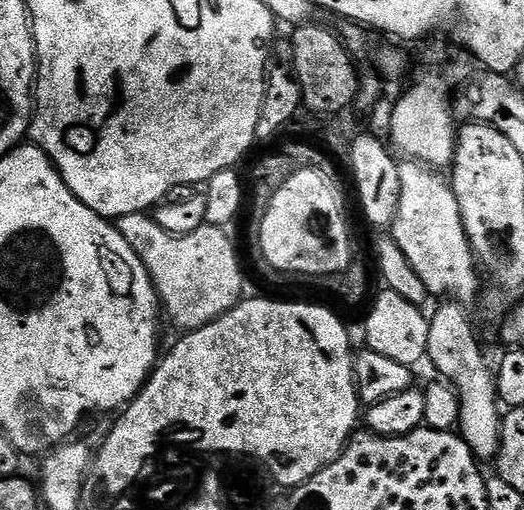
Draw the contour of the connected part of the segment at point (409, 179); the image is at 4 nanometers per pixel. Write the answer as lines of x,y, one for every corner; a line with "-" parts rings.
405,161
399,166
399,213
391,228
391,238
403,249
407,261
419,273
419,281
427,285
427,289
434,296
445,295
450,300
462,305
469,305
469,302
478,298
483,283
479,278
479,268
476,259
473,257
473,250
469,239
463,229
463,221
459,213
459,201
455,197
452,186
440,179
434,168
416,161

